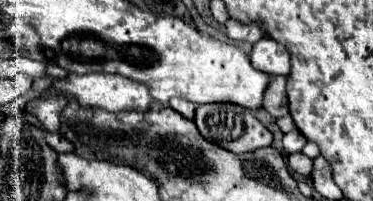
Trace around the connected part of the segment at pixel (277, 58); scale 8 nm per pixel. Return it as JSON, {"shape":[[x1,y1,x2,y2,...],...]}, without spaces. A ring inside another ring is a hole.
{"shape":[[262,37,254,43,250,53,250,63,254,69,268,75,288,75,290,73,290,55,282,43,276,43,270,37]]}

